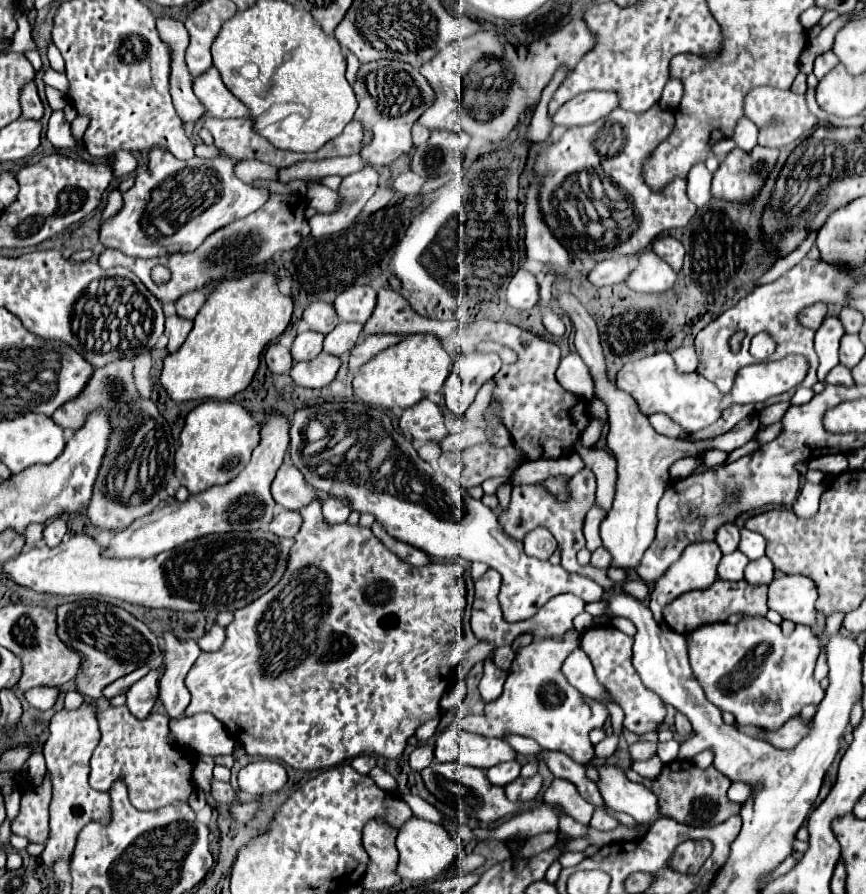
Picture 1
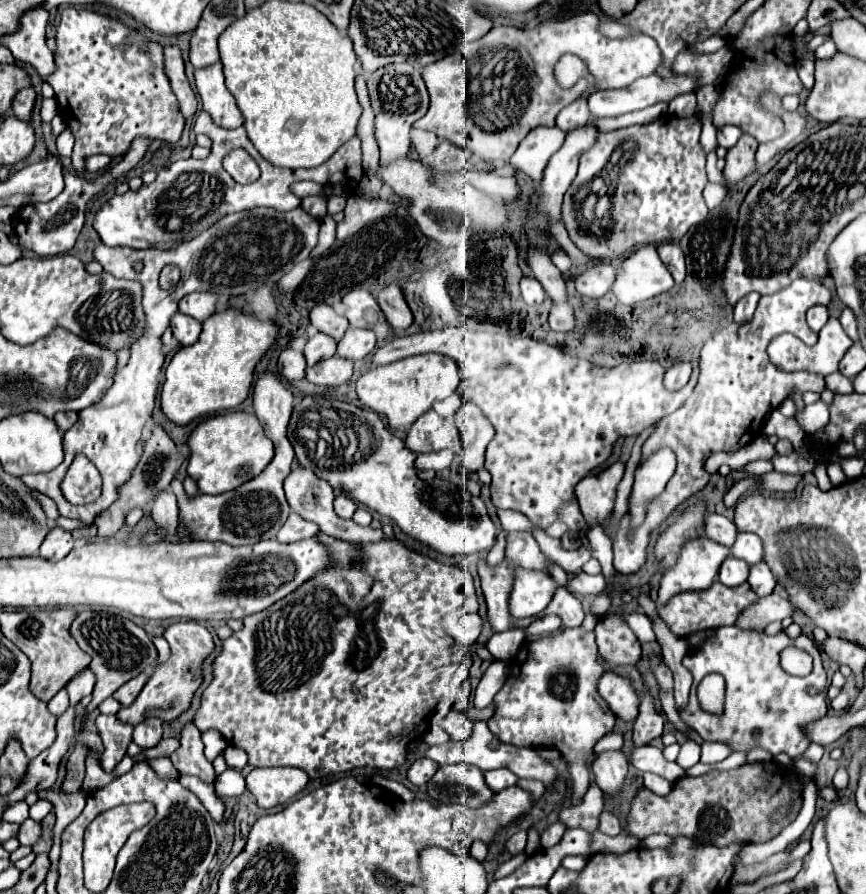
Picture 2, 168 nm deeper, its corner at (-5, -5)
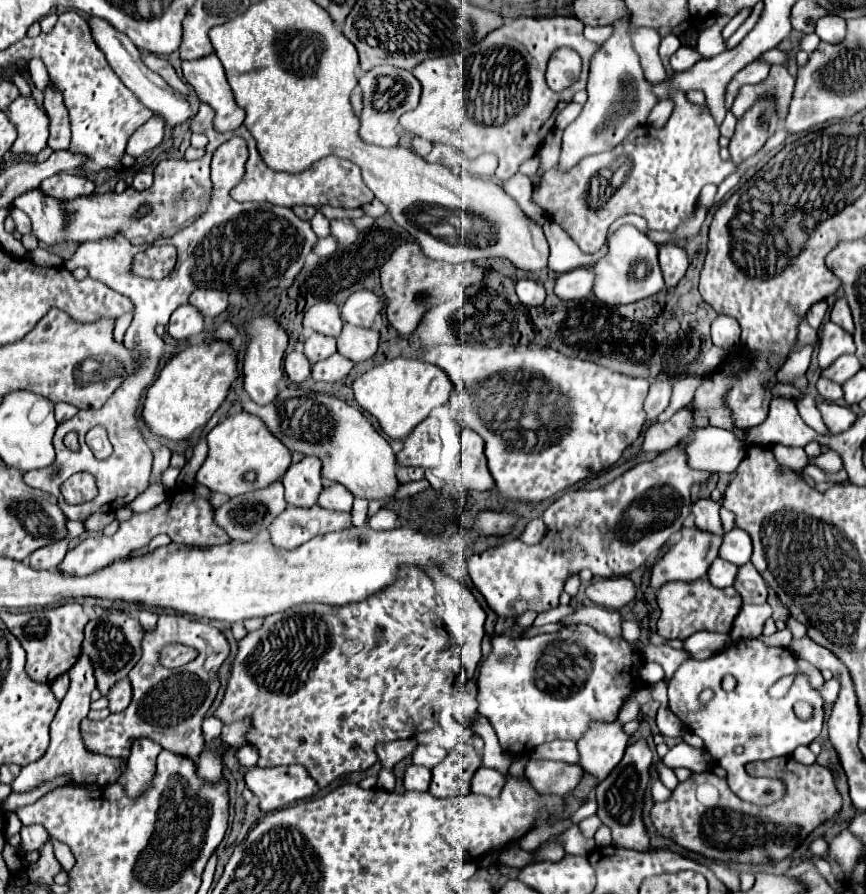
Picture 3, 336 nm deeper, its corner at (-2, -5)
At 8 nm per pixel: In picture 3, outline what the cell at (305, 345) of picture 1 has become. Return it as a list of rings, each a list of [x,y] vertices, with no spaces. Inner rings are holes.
[[[313,333],[309,339],[305,339],[305,357],[309,359],[309,363],[317,363],[325,357],[331,357],[335,353],[335,339],[321,335],[321,333]]]

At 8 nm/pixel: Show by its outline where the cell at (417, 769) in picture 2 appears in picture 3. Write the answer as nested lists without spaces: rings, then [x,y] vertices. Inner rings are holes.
[[[411,765],[405,771],[403,777],[403,787],[407,791],[427,791],[431,783],[431,771],[427,767],[419,767],[419,765]]]

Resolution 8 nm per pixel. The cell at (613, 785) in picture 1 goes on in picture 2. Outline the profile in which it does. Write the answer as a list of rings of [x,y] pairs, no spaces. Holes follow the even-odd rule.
[[[620,751],[600,753],[592,763],[592,773],[598,787],[612,799],[616,799],[626,783],[628,775],[628,759]]]

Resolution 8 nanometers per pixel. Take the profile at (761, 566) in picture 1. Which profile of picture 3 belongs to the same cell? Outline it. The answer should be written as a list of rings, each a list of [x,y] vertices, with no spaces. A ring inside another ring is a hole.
[[[751,563],[739,567],[739,573],[737,573],[737,579],[735,579],[733,587],[741,595],[743,603],[761,605],[761,603],[767,601],[765,581],[763,581],[763,577],[757,573],[757,569]]]

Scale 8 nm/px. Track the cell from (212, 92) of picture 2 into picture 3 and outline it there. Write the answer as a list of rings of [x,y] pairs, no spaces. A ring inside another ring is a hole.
[[[209,53],[201,59],[183,61],[181,69],[185,81],[195,89],[197,97],[217,111],[215,127],[219,131],[235,131],[243,123],[245,111],[233,99],[219,57]]]

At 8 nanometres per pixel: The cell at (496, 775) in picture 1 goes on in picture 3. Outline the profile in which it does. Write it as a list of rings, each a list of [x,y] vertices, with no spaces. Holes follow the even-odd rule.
[[[479,767],[471,779],[471,791],[477,795],[485,795],[485,797],[499,795],[503,785],[505,785],[505,775],[489,767]]]

